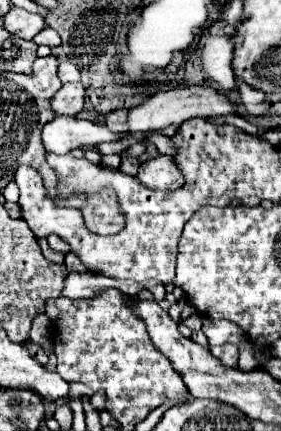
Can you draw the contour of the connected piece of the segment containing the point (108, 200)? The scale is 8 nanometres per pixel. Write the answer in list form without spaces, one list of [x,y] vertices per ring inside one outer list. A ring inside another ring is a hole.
[[[98,193],[98,197],[86,197],[86,201],[82,201],[82,197],[74,197],[74,201],[58,201],[64,207],[80,209],[86,229],[96,235],[118,233],[118,229],[124,225],[124,217],[118,209],[118,201],[114,201],[114,193]]]

